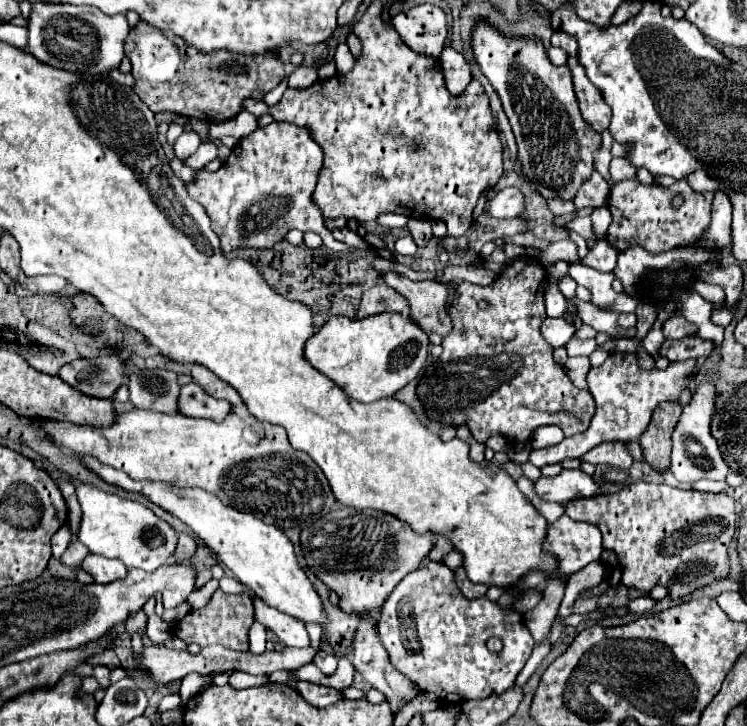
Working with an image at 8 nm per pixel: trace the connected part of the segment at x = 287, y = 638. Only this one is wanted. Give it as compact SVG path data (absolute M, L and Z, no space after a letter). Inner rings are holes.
M253 598L253 606L255 620L261 622L265 628L273 630L275 636L285 646L295 646L295 648L309 646L309 634L301 620L293 620L291 616L277 612L277 608L267 608L267 604L261 598Z

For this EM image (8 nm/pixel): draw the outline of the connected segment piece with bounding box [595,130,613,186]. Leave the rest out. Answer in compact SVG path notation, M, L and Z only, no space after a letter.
M605 130L603 134L603 146L599 148L599 152L597 152L597 156L595 156L595 170L607 180L607 184L611 186L611 176L609 176L609 162L611 162L611 144L613 144L613 138L611 138L611 134Z

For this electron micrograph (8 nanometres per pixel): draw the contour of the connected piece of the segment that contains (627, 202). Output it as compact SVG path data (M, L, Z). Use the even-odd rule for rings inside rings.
M637 178L621 180L611 188L609 194L609 210L613 214L613 222L607 230L607 242L613 248L629 248L641 246L649 252L665 252L677 246L685 246L695 242L701 232L707 228L711 220L711 200L713 192L693 192L685 180L675 182L673 186L647 186L641 184ZM675 194L683 196L683 206L679 210L671 208L671 198Z

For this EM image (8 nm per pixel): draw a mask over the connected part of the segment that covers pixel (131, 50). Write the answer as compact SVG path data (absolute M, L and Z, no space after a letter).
M141 20L125 40L125 56L133 66L133 92L151 112L173 112L205 122L223 122L237 116L243 98L263 98L285 76L283 62L273 54L243 56L223 50L201 54L173 32L161 32Z

